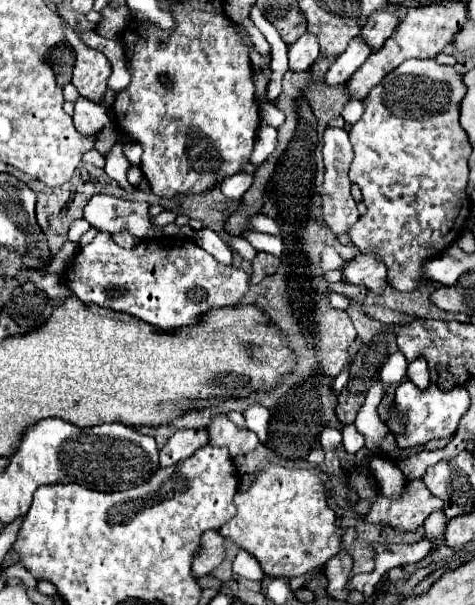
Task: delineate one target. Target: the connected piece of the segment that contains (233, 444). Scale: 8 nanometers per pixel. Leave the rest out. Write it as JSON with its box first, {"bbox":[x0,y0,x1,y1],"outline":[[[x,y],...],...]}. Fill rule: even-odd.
{"bbox":[209,415,259,457],"outline":[[[217,415],[217,417],[211,417],[209,443],[217,447],[227,447],[231,457],[237,457],[237,455],[245,455],[251,449],[255,449],[259,439],[255,433],[247,429],[245,431],[237,429],[225,415]]]}

